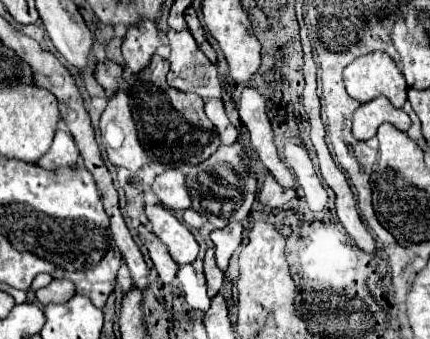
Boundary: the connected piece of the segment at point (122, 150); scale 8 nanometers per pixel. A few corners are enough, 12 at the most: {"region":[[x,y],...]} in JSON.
{"region":[[118,90],[102,112],[100,136],[116,168],[138,172],[152,162]]}

